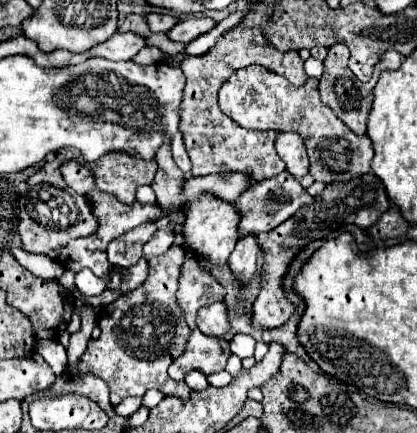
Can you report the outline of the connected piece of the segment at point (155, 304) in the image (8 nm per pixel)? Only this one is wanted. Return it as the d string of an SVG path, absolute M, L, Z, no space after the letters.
M176 241L162 257L148 259L150 273L148 273L148 279L138 289L126 293L124 297L118 297L114 303L100 309L98 327L102 333L98 339L92 339L88 343L86 351L82 353L82 357L78 361L78 369L80 369L80 373L92 373L92 375L100 377L102 381L106 381L106 385L110 389L110 403L114 407L126 397L142 397L152 387L160 389L164 395L178 395L180 399L184 399L190 393L190 387L186 383L174 381L168 375L168 367L170 367L172 359L182 355L182 351L186 347L186 339L190 335L184 315L176 303L176 289L178 289L178 277L180 277L182 263L184 263L184 249Z

